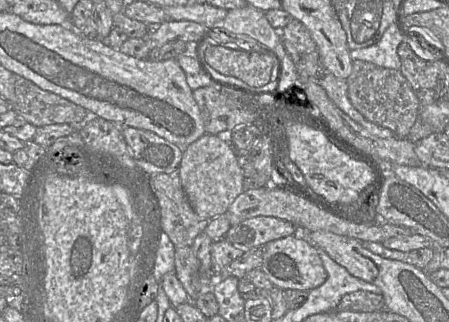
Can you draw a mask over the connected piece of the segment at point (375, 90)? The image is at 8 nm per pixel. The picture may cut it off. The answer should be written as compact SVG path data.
M355 60L352 64L352 72L346 81L348 96L352 105L367 120L390 129L400 139L408 137L420 113L421 103L400 70Z

